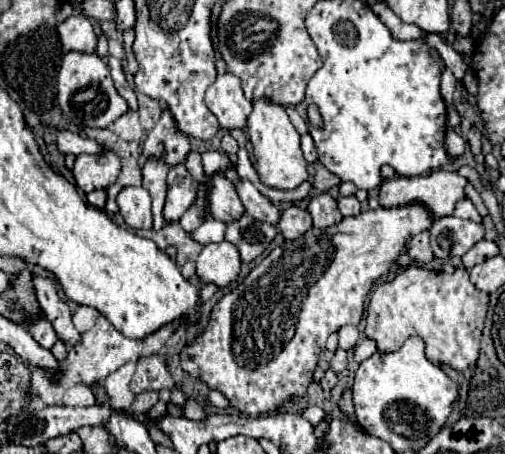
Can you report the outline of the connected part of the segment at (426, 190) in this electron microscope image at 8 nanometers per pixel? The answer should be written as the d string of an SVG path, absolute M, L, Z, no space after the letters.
M437 169L431 175L421 175L421 177L393 177L389 181L383 181L379 187L379 203L385 209L391 207L401 207L401 205L409 205L409 203L419 203L425 209L429 209L431 217L437 221L441 217L447 217L453 213L453 209L457 207L459 201L463 201L465 195L465 185L469 181L465 177L461 177L455 171L445 171L445 169Z

